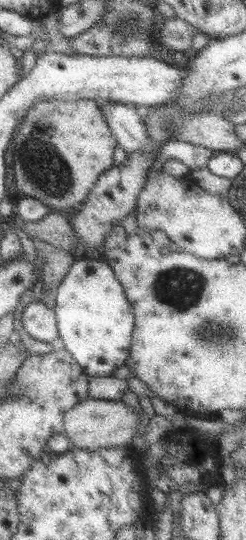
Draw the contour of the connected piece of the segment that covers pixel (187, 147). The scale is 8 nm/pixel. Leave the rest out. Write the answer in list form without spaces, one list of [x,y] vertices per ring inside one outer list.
[[[169,140],[165,147],[161,147],[159,159],[157,159],[157,163],[153,165],[153,169],[149,172],[162,170],[168,159],[178,159],[192,170],[198,170],[207,167],[214,154],[214,150],[204,145],[197,145],[183,140]]]

